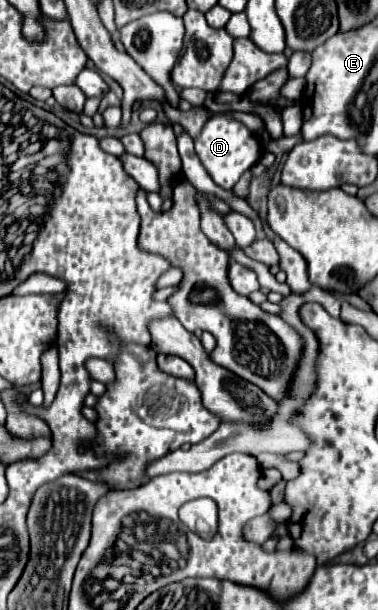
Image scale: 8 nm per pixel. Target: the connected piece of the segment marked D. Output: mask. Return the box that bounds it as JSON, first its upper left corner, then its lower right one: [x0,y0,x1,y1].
[194,114,262,190]

